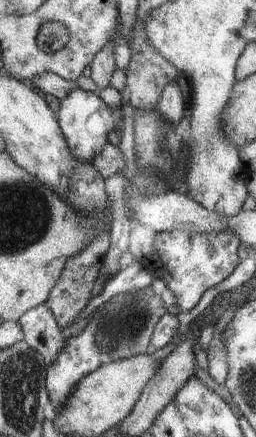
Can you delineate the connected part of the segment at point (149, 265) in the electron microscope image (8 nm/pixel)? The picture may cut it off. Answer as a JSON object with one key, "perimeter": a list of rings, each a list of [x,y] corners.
{"perimeter":[[[231,229],[223,231],[165,231],[165,233],[155,233],[151,251],[147,257],[139,259],[139,265],[159,281],[163,281],[165,289],[171,293],[177,305],[177,313],[189,313],[203,297],[205,291],[217,287],[223,283],[231,271],[239,263],[239,235],[233,233]]]}

